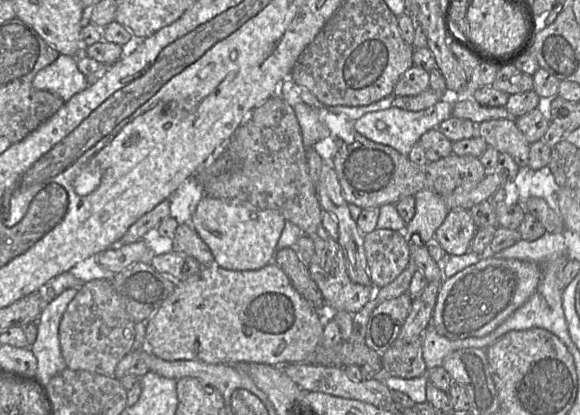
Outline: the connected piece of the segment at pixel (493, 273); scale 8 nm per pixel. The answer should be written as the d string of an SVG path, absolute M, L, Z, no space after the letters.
M495 256L483 258L456 275L443 279L431 326L439 335L450 340L484 337L532 296L541 274L541 267L532 262Z

